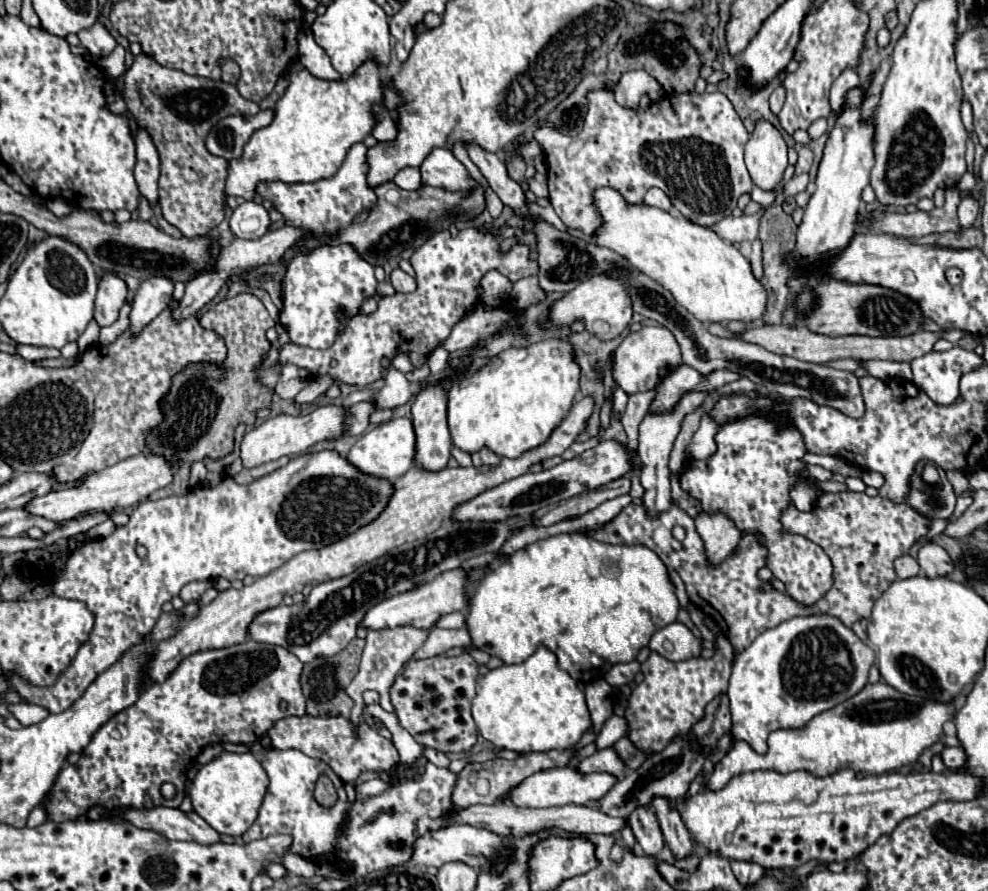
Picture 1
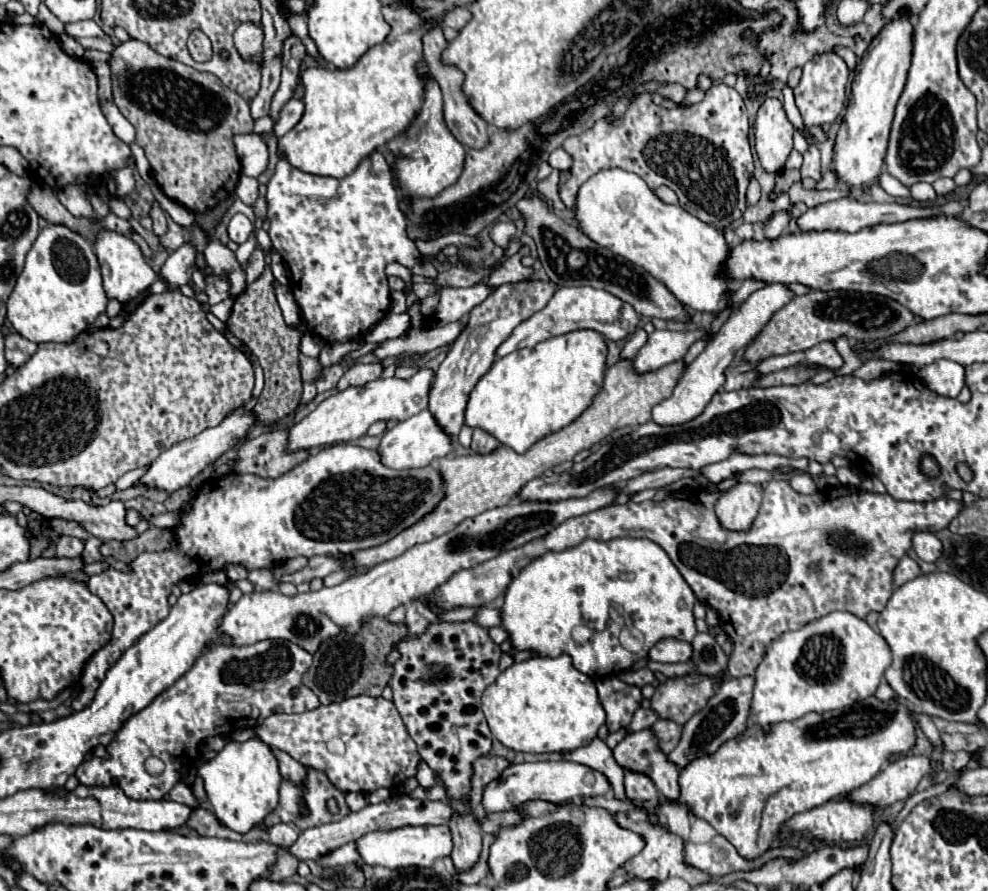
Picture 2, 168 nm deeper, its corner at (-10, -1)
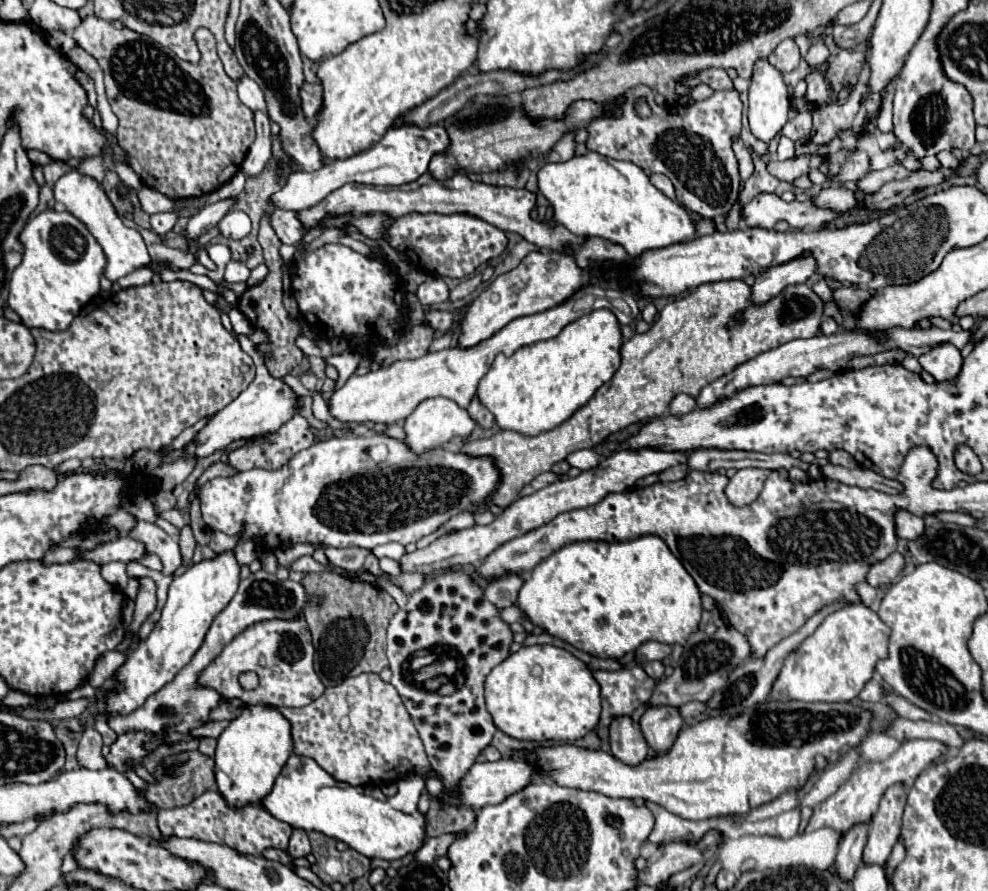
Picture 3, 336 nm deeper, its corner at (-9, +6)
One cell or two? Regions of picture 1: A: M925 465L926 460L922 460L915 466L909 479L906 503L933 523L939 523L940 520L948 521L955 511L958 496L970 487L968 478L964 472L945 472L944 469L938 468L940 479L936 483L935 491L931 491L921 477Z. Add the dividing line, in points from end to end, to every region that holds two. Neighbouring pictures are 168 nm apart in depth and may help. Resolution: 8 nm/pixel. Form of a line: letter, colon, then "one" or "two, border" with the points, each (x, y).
A: two, border (946, 472), (946, 478), (957, 496)

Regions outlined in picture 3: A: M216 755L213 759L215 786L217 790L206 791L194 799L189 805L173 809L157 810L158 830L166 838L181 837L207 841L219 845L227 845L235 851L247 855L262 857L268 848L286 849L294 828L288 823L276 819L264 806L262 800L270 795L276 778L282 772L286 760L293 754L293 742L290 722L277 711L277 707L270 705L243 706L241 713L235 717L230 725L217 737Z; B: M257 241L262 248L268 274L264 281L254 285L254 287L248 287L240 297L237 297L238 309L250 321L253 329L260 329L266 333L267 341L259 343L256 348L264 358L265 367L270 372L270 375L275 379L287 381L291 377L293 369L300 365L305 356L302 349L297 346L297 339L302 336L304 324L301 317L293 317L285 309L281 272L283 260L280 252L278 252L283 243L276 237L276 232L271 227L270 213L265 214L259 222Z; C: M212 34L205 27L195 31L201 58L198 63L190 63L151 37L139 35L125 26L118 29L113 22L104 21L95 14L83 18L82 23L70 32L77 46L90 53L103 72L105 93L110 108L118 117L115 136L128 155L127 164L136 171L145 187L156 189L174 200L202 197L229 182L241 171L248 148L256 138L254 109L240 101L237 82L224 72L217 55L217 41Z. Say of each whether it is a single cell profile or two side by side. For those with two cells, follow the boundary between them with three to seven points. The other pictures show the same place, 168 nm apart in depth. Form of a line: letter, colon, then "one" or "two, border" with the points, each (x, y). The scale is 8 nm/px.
A: two, border (217, 790), (222, 800), (234, 809), (240, 809), (245, 805), (260, 805)
B: one
C: one

